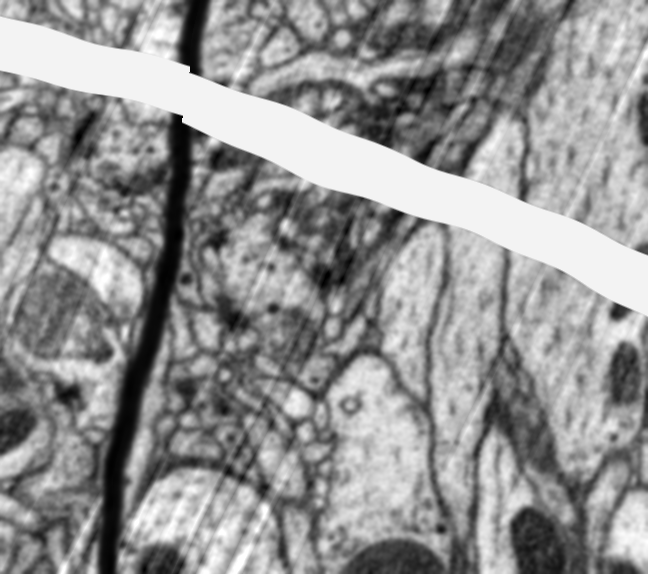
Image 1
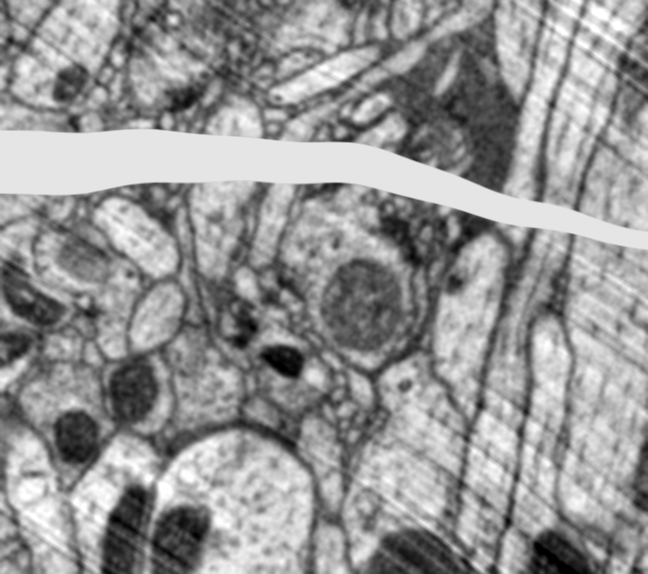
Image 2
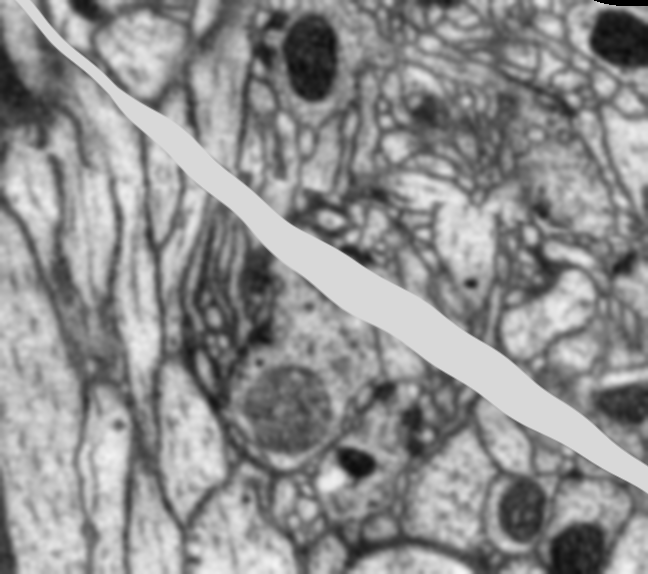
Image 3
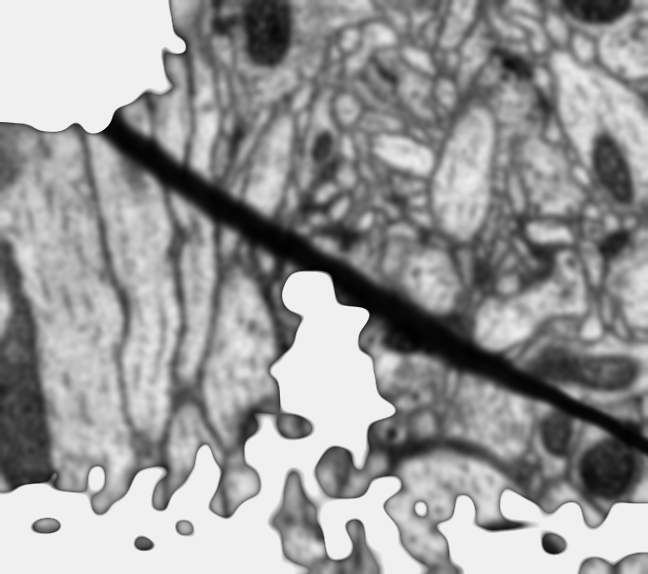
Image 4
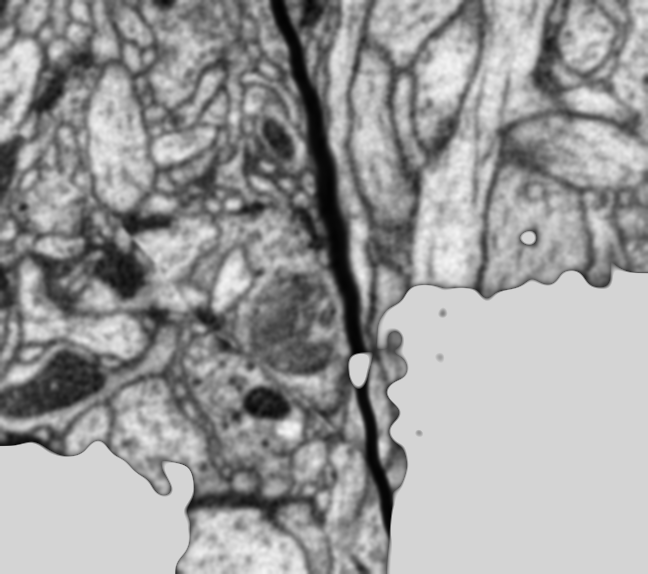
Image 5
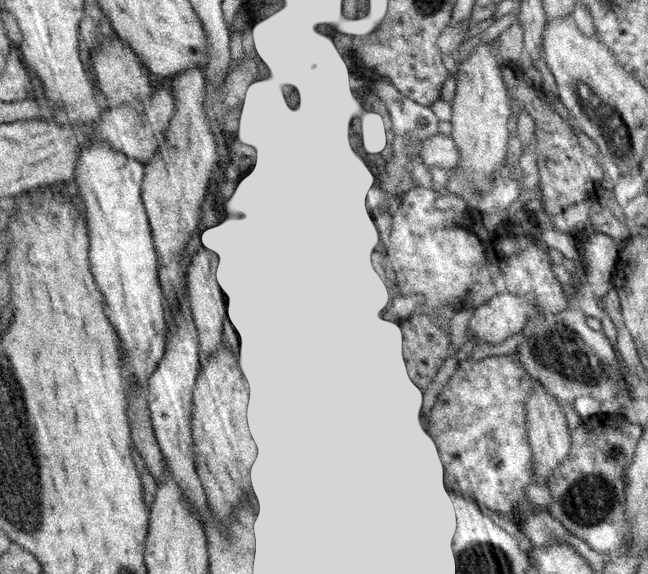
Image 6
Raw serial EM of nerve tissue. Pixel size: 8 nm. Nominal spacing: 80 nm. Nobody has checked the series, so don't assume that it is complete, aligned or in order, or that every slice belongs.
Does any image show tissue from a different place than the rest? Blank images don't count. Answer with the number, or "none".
none

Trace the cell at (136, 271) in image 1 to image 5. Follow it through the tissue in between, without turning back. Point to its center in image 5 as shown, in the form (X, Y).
(45, 318)

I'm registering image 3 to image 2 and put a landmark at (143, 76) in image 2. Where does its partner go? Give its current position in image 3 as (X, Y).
(592, 203)

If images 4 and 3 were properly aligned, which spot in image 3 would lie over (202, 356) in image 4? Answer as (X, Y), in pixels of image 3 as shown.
(158, 456)

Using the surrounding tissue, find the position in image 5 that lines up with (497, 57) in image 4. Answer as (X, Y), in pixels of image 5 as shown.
(87, 56)

